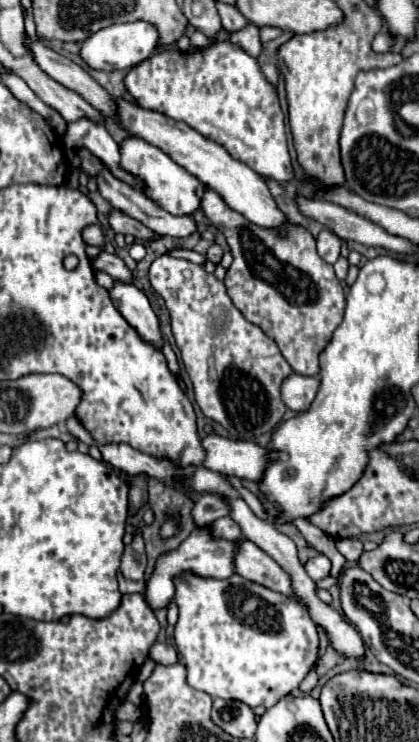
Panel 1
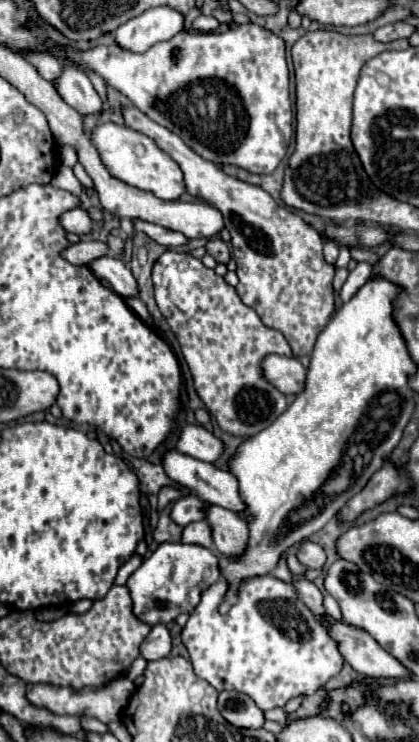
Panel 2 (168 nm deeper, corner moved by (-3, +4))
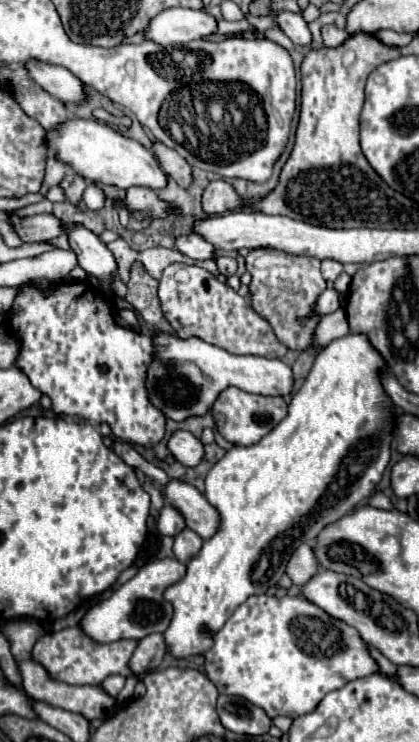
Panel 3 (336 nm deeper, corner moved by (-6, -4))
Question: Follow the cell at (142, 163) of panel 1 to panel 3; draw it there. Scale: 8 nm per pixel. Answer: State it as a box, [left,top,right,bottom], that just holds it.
[48,118,168,190]

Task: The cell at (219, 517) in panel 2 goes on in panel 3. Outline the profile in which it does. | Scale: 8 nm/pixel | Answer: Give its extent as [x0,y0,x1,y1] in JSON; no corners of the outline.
[162,480,218,540]

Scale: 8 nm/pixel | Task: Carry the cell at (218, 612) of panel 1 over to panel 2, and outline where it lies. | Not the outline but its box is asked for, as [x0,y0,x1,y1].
[181,574,345,710]

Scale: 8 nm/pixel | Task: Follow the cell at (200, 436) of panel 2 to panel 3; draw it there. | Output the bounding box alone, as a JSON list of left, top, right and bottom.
[168,430,204,468]

